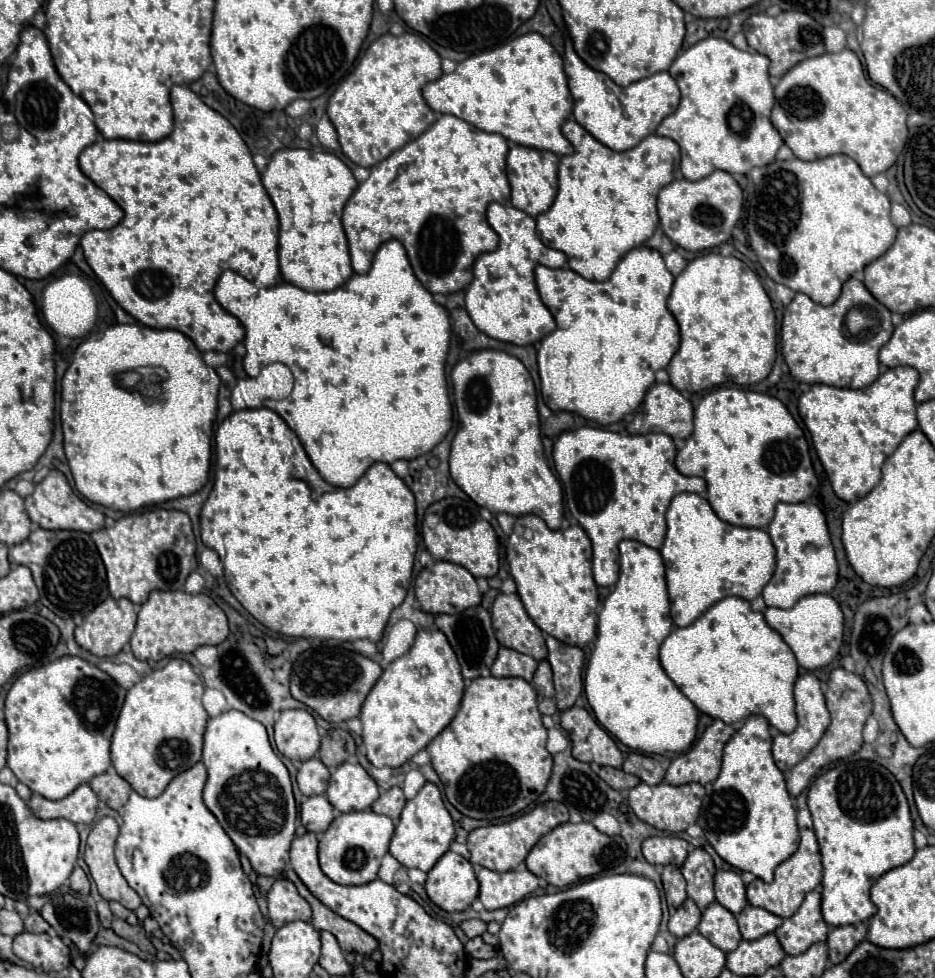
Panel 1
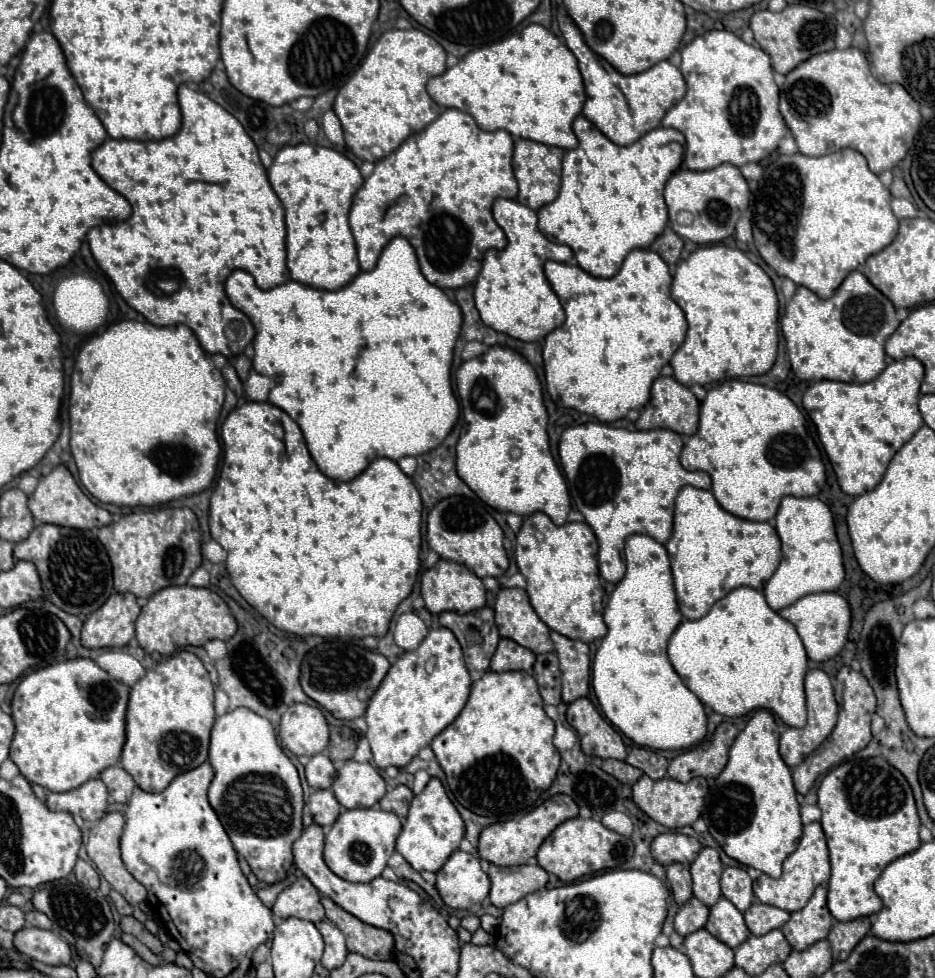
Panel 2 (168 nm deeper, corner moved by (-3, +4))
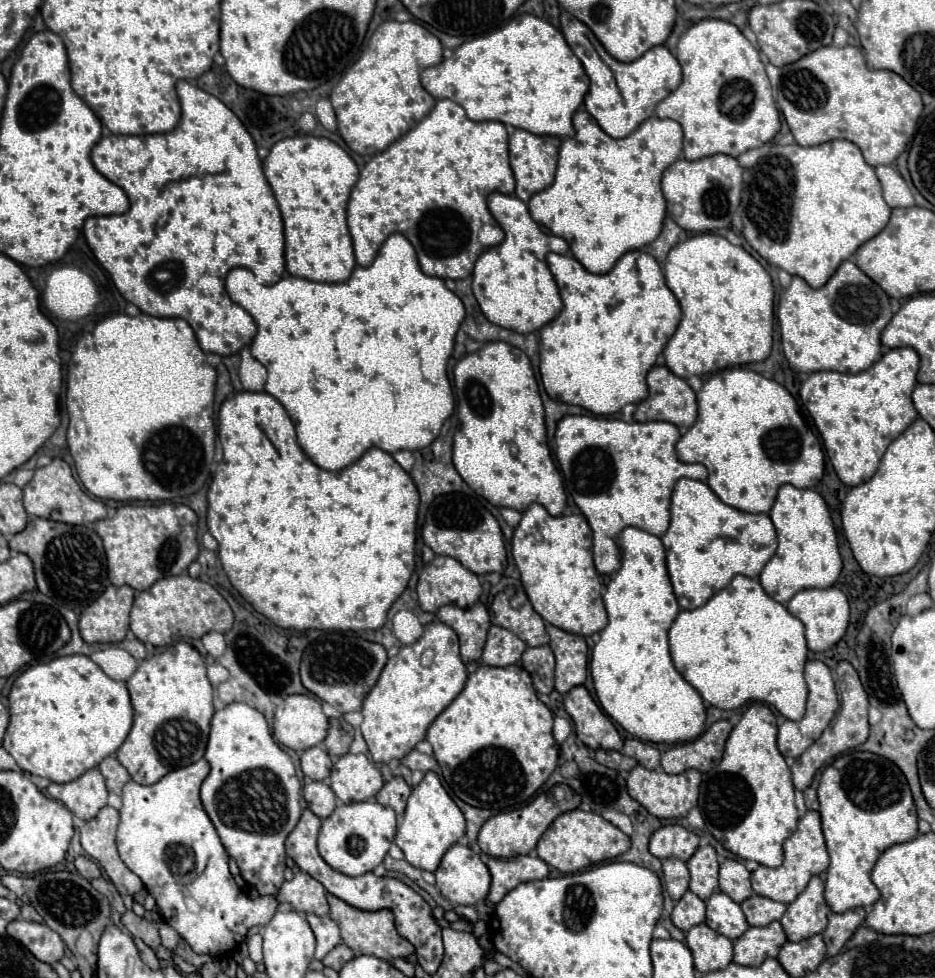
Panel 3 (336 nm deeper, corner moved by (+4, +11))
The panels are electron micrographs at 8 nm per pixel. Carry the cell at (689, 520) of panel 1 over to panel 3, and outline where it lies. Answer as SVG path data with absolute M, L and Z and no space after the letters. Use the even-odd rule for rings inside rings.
M681 478L675 484L673 498L671 498L671 526L661 540L667 550L667 568L669 568L671 584L677 602L683 610L693 610L703 606L715 592L725 588L737 574L757 578L761 574L761 568L771 560L773 552L777 550L775 526L767 514L747 514L737 508L731 508L723 504L705 482L691 480L691 478Z

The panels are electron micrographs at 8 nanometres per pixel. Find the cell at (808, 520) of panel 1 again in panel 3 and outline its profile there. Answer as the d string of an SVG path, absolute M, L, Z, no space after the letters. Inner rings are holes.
M785 484L779 488L769 516L777 528L779 546L759 576L765 592L769 592L773 600L787 604L801 590L833 586L841 574L842 559L825 500L813 490L799 490L791 484Z

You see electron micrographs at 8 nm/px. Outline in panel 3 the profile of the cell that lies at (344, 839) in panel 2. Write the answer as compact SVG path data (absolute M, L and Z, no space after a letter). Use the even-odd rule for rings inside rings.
M375 800L341 804L329 818L323 820L317 840L319 854L337 872L347 876L361 876L375 870L383 862L389 846L395 840L395 830L395 812L383 804L377 804Z

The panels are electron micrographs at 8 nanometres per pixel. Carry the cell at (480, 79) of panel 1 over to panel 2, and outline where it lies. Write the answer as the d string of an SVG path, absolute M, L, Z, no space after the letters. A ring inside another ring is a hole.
M528 25L520 33L498 41L488 47L480 47L470 51L460 59L458 65L446 69L442 75L432 77L426 83L428 95L442 107L454 107L468 115L472 115L480 129L484 131L498 131L504 129L514 137L530 139L542 145L554 145L560 149L574 149L578 147L578 139L572 131L572 121L580 115L584 105L584 85L578 71L576 57L572 51L554 37L542 25Z

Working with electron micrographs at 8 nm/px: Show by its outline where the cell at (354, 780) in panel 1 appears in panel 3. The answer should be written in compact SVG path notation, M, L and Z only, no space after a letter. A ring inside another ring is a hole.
M345 754L333 764L331 790L345 804L369 800L381 788L381 772L365 754Z

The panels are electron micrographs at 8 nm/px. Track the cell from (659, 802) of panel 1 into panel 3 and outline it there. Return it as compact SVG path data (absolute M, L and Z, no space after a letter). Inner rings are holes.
M635 766L629 772L627 778L627 790L633 800L643 804L649 814L657 818L679 818L687 816L687 812L697 806L697 796L699 796L699 787L701 786L701 772L699 770L687 770L681 774L667 774L663 770L647 770L643 766Z

